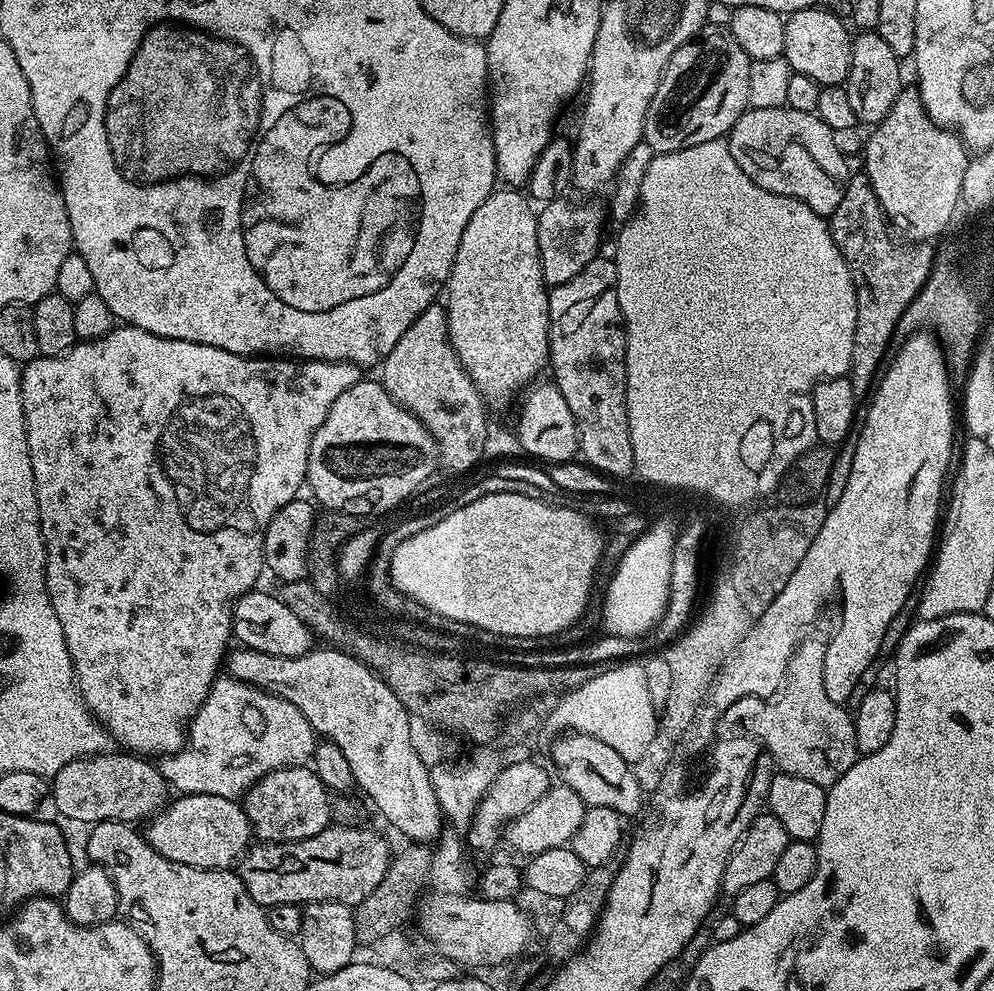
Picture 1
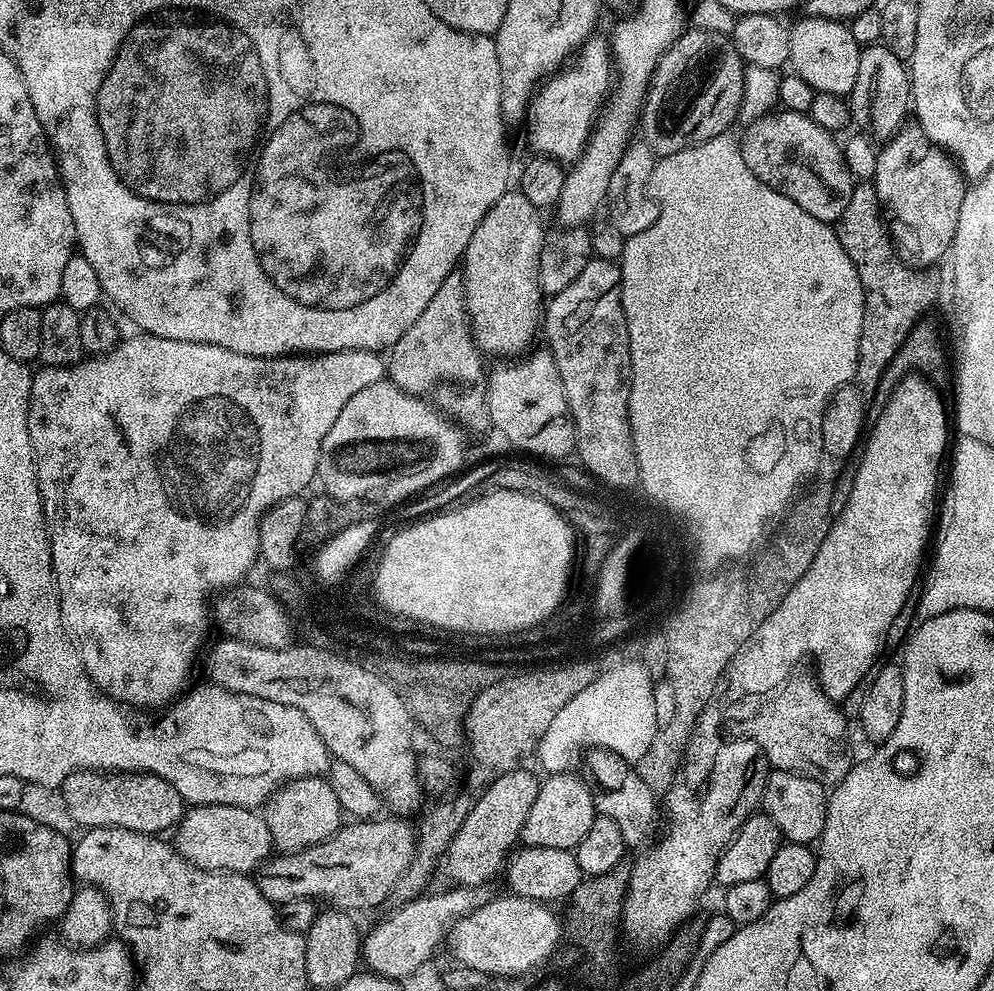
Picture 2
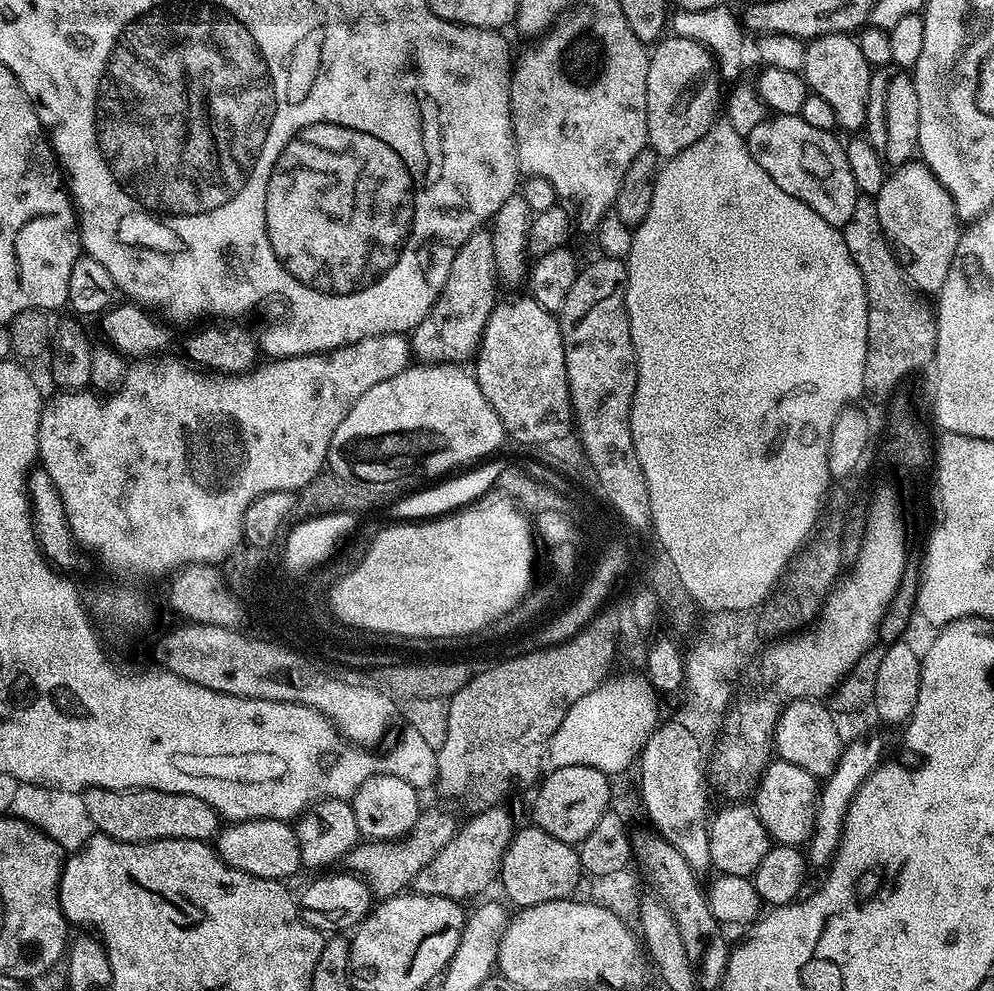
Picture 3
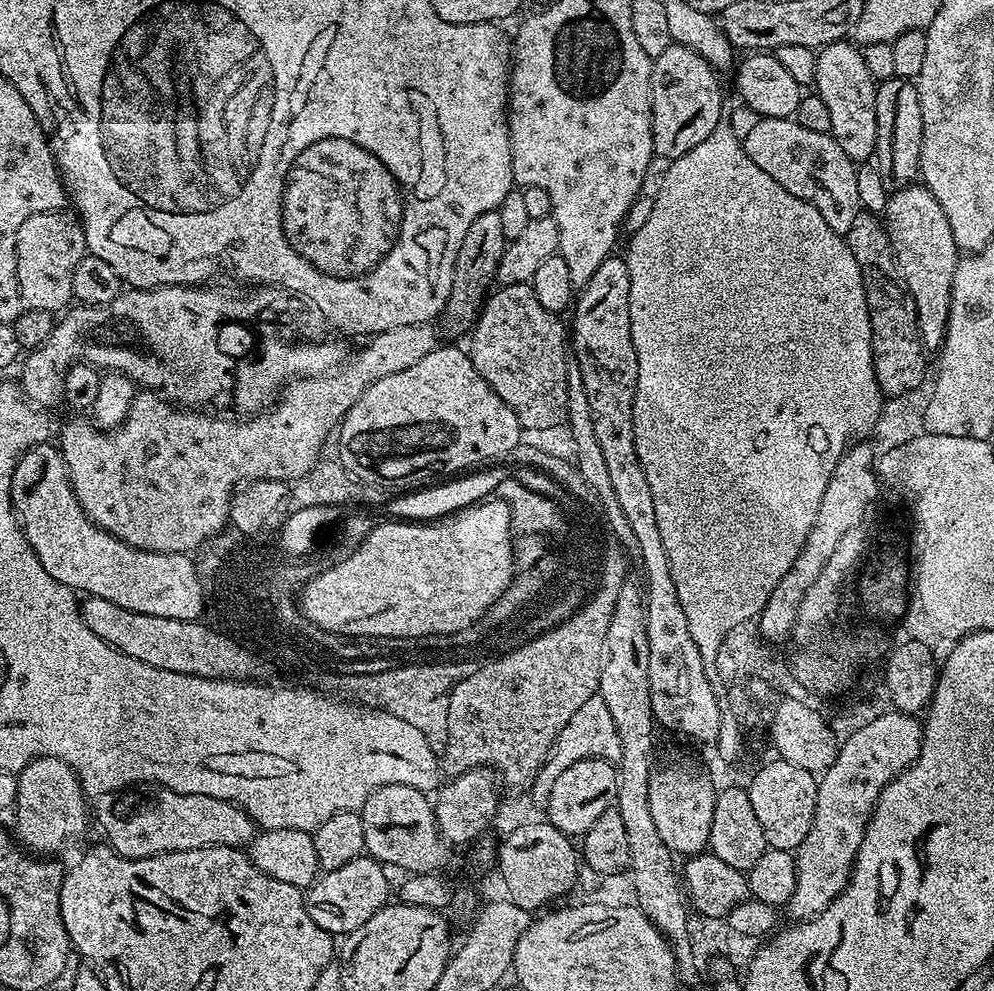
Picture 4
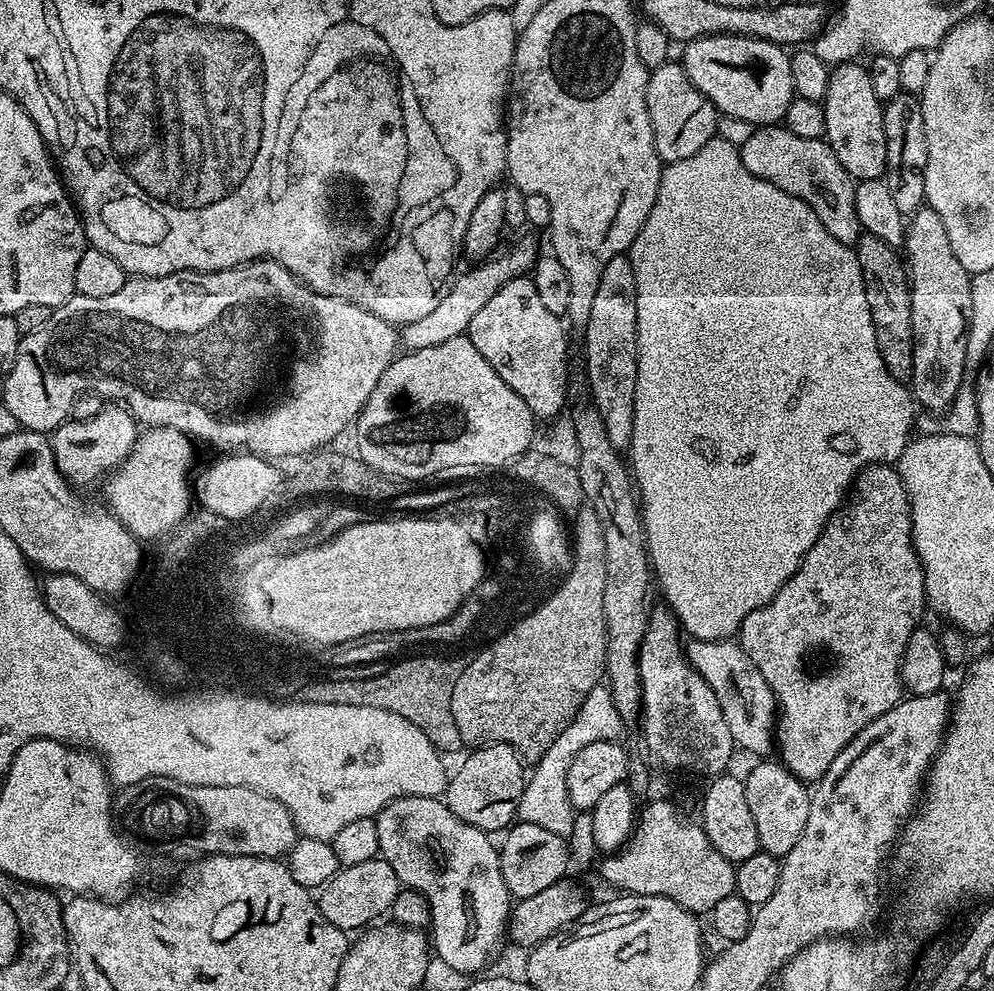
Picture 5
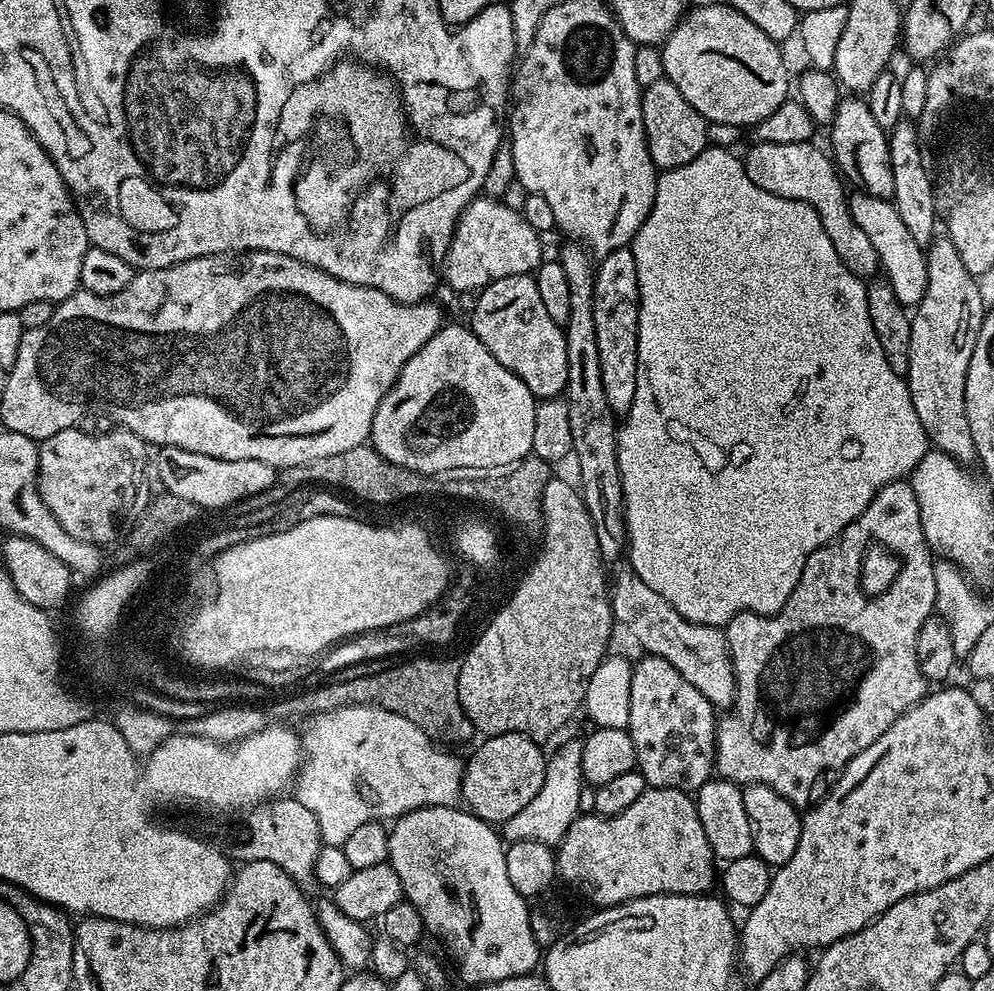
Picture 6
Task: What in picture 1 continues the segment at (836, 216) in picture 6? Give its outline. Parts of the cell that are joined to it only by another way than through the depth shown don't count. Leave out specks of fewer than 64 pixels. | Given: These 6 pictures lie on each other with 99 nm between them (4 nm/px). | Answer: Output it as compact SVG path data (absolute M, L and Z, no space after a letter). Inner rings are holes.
M787 106L782 108L749 108L734 122L732 131L726 137L730 154L734 154L734 162L742 166L744 173L762 190L770 190L770 194L778 194L786 198L794 198L820 216L828 218L834 210L838 210L838 202L842 202L842 194L846 194L846 186L850 179L848 164L836 145L837 137L832 129L822 122L815 112L803 112Z

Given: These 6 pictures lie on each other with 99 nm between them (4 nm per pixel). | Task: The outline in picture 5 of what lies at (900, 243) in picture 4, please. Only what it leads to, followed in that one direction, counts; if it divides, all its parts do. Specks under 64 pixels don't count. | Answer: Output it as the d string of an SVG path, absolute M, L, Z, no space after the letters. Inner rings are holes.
M921 206L919 210L911 213L907 221L904 243L902 245L902 256L906 261L906 271L908 273L908 283L912 289L912 305L910 306L910 322L912 323L912 375L910 377L910 391L913 401L920 404L932 414L943 414L954 402L954 398L960 393L964 380L964 368L966 369L966 342L968 341L968 315L970 314L970 294L972 293L972 276L966 270L962 270L962 265L958 263L958 258L954 255L954 249L950 247L950 238L946 238L946 226L942 226L942 218L927 206Z

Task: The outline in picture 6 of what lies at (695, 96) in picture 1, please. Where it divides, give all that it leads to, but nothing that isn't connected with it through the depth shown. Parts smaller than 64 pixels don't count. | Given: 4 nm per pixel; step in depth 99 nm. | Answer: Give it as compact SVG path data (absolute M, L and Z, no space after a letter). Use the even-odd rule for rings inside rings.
M667 78L654 82L654 86L643 89L640 101L650 158L657 169L667 170L686 166L686 162L698 158L698 154L702 154L705 148L709 147L709 121L705 120L702 114L698 114L698 110L694 110L694 106L690 106L686 98L682 98L674 82Z

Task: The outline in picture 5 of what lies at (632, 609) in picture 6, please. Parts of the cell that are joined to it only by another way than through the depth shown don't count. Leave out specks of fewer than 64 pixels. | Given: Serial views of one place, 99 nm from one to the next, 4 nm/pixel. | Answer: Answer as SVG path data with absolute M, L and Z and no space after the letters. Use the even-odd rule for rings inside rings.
M735 639L726 640L693 640L686 644L688 660L702 678L714 690L718 706L722 706L722 718L730 726L730 734L737 745L748 752L768 754L774 748L774 729L778 723L776 696L772 687L762 678L754 662L744 653Z

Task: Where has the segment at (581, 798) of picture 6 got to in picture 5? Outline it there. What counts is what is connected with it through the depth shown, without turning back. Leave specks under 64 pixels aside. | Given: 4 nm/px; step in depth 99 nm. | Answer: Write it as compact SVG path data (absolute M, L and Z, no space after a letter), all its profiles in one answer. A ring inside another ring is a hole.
M603 683L596 684L594 690L590 690L590 694L586 694L586 702L582 702L578 714L570 722L570 726L566 726L566 730L562 730L562 734L558 734L554 746L550 746L548 753L533 767L536 768L533 772L531 769L530 775L527 777L524 786L524 801L521 802L518 813L519 819L523 823L543 826L545 830L567 837L569 863L571 865L576 866L578 864L582 868L590 867L592 862L594 864L597 859L598 849L594 842L594 824L591 811L579 811L572 822L574 809L566 788L566 780L570 774L570 762L574 762L578 750L590 746L590 742L619 741L621 739L620 731L623 728L626 728L626 722L620 717L614 706L611 690Z

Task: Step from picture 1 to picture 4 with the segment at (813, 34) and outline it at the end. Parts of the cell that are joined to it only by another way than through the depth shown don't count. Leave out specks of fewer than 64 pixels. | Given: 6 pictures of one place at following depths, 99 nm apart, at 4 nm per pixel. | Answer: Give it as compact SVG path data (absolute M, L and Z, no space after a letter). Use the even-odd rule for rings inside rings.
M847 39L836 40L817 51L814 92L830 109L830 135L854 162L871 161L876 154L876 86L863 51L855 43Z

